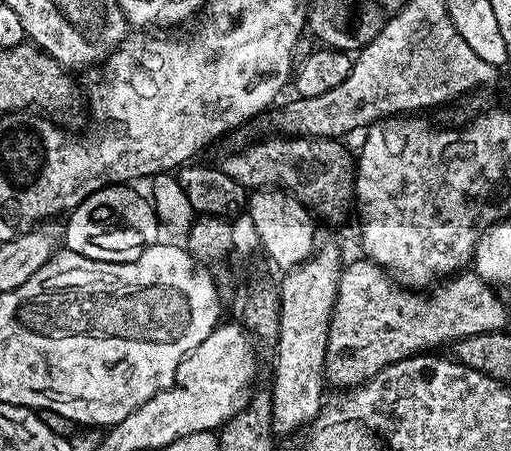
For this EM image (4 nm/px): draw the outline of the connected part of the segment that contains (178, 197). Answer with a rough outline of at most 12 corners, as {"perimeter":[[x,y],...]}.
{"perimeter":[[155,174],[154,210],[126,184],[88,194],[65,249],[131,262],[185,236],[196,215],[177,177]]}

